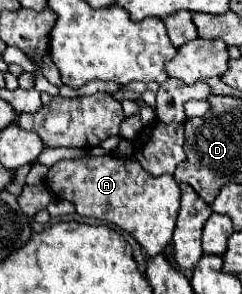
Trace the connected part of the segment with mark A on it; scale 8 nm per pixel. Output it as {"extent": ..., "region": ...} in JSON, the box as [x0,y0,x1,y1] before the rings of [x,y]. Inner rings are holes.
{"extent":[45,154,181,256],"region":[[[105,154],[105,156],[83,156],[83,158],[73,158],[73,160],[59,160],[49,168],[45,184],[57,198],[71,202],[79,216],[107,220],[107,222],[119,226],[121,230],[125,230],[127,234],[131,234],[139,242],[139,246],[145,250],[147,256],[161,254],[165,250],[165,246],[171,242],[175,218],[179,212],[179,198],[181,198],[179,186],[171,174],[153,176],[153,174],[145,172],[135,158],[121,160],[113,154]]]}

